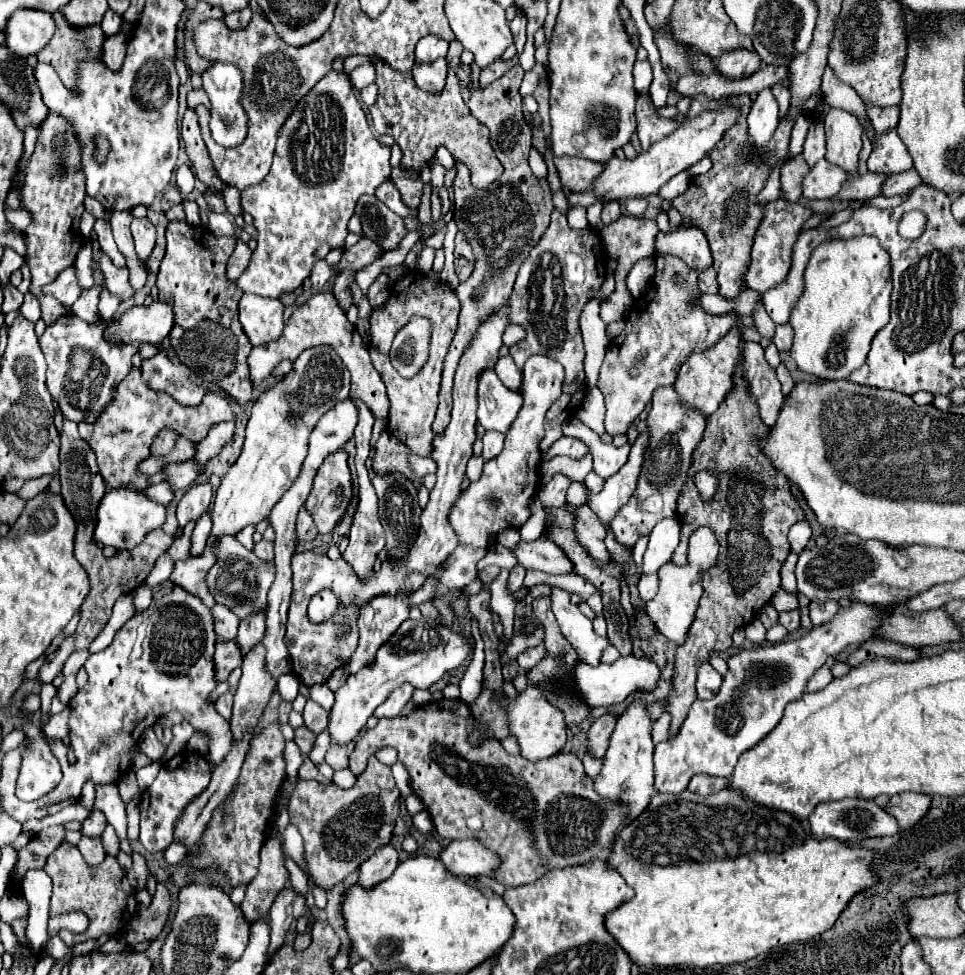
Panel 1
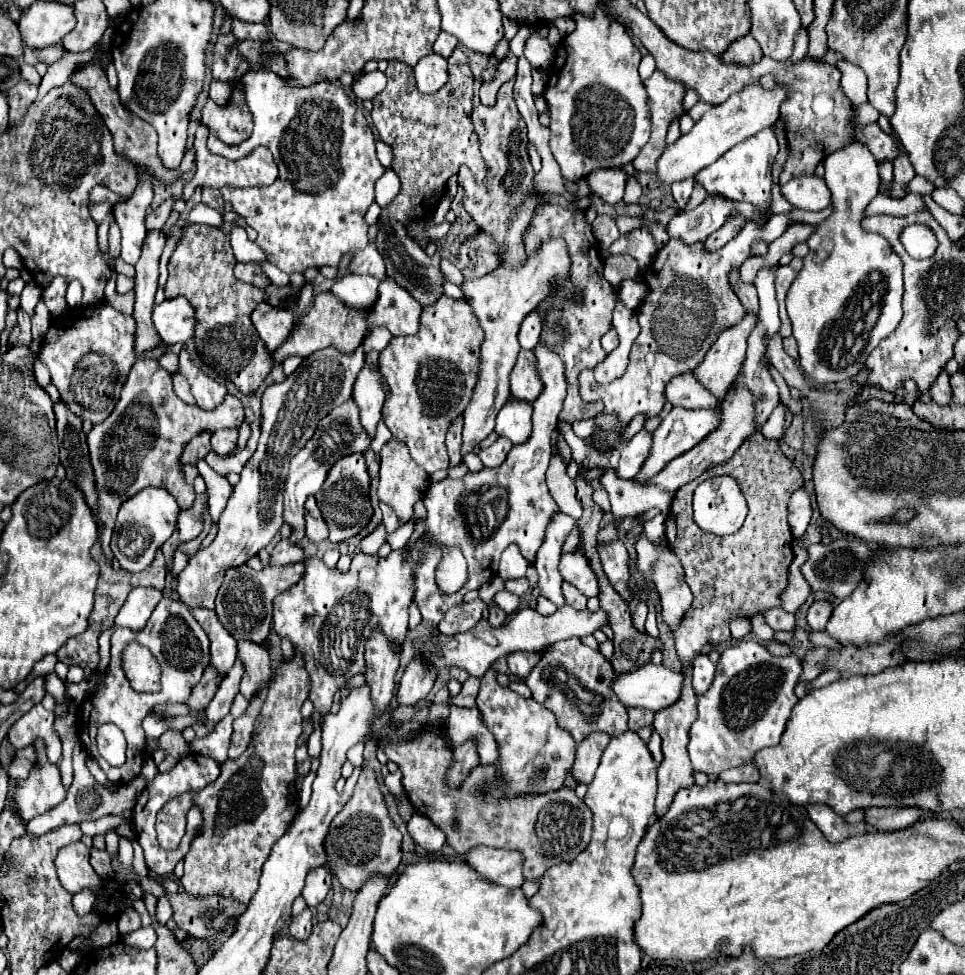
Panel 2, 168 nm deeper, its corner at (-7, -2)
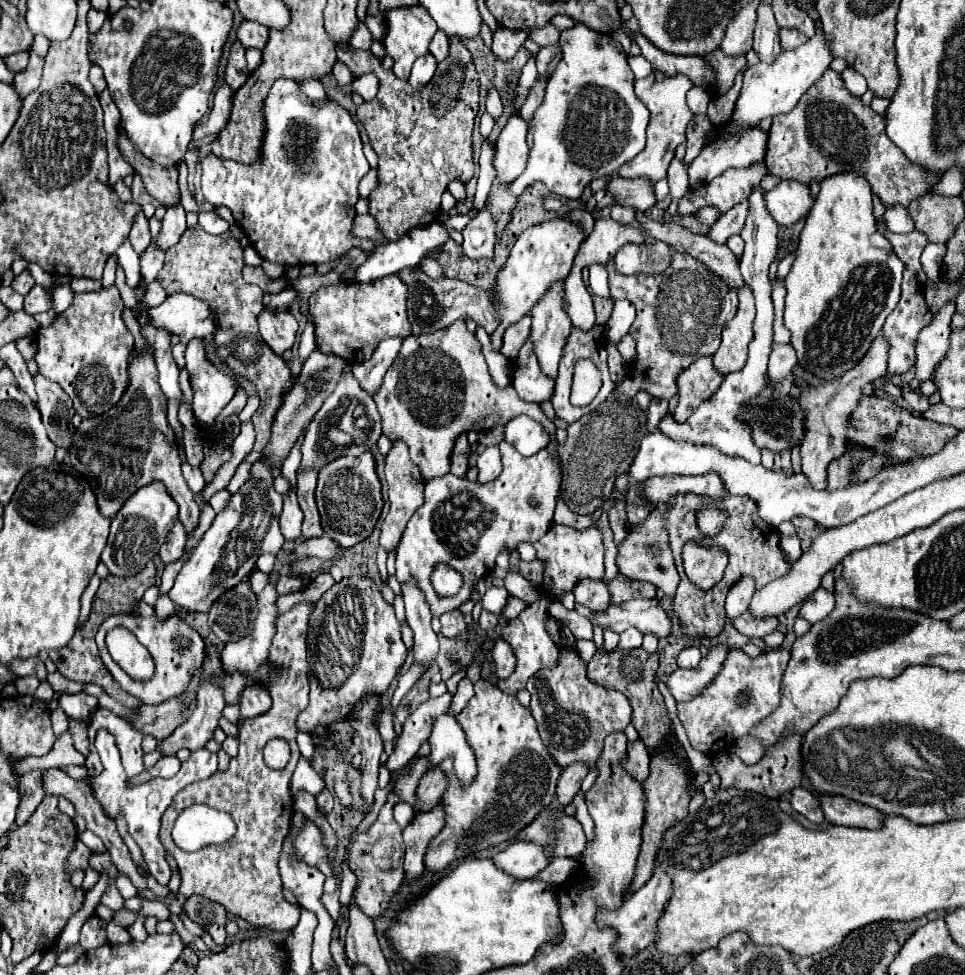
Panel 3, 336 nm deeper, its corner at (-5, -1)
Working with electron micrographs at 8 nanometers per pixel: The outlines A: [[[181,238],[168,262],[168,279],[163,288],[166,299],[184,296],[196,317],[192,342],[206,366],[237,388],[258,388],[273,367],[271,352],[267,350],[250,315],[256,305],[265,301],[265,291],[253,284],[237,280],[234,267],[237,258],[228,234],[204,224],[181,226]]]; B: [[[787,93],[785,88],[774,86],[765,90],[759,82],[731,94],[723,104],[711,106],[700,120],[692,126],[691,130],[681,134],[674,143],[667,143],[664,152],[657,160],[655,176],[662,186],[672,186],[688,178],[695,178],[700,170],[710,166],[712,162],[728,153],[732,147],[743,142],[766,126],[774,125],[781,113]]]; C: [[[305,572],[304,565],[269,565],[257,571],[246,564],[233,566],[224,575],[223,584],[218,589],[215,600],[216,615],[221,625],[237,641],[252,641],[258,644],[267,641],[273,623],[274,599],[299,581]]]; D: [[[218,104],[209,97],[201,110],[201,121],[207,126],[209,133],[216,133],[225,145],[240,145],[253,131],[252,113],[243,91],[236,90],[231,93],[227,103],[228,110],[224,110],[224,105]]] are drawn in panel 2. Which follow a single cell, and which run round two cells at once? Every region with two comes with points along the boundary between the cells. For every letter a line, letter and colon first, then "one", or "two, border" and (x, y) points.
A: one
B: one
C: one
D: one

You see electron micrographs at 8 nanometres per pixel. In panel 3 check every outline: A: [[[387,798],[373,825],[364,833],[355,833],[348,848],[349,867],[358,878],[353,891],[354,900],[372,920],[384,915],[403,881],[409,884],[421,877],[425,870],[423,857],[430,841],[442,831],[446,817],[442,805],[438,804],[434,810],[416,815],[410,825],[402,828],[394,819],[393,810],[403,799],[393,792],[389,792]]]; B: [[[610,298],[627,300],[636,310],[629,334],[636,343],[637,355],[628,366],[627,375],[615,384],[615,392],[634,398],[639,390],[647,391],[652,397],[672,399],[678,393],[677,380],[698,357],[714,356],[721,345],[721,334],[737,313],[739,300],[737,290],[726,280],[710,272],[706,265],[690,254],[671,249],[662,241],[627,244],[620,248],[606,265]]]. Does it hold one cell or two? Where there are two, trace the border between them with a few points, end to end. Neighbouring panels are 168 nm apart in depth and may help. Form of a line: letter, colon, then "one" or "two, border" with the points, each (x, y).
A: two, border (403, 828), (404, 854), (403, 880)
B: two, border (671, 249), (669, 265), (663, 272), (658, 274), (621, 274), (612, 266), (611, 258)

